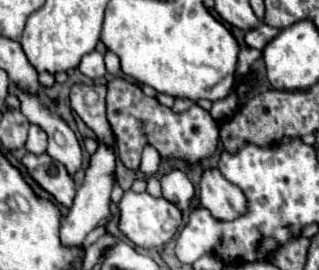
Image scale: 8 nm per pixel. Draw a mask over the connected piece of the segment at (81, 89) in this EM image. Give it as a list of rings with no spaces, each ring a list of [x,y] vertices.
[[[73,85],[71,87],[71,107],[85,121],[85,125],[93,129],[99,143],[111,149],[115,147],[113,131],[105,117],[105,89],[99,95],[99,93],[93,93],[91,87],[87,85]]]

